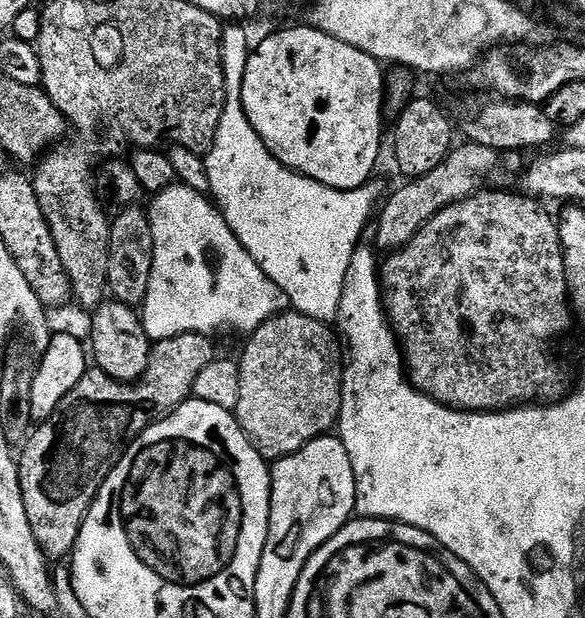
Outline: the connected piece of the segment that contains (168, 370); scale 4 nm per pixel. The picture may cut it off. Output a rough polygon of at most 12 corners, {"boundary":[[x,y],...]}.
{"boundary":[[206,333],[154,343],[137,382],[88,369],[17,458],[44,551],[74,550],[131,425],[192,397]]}

